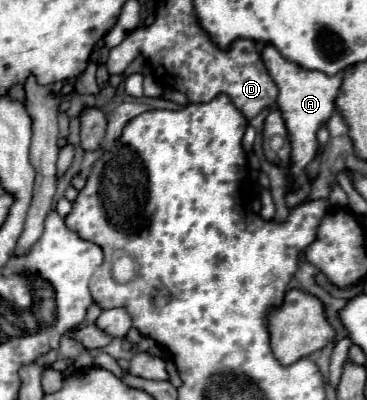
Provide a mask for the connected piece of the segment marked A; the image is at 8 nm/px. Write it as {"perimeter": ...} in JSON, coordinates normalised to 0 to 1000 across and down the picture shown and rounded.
{"perimeter":[[[736,110],[714,130],[714,150],[719,150],[725,170],[730,170],[730,185],[741,190],[741,200],[757,215],[757,250],[752,250],[752,260],[757,260],[757,270],[768,280],[768,295],[779,305],[779,320],[785,320],[785,335],[790,335],[790,355],[796,355],[796,420],[785,425],[785,435],[796,445],[801,475],[785,480],[779,505],[785,505],[790,520],[801,520],[823,500],[839,495],[850,455],[834,445],[828,420],[861,390],[861,370],[866,370],[861,330],[866,330],[866,320],[877,310],[888,310],[894,295],[910,280],[910,250],[916,250],[916,235],[921,235],[926,210],[932,210],[932,180],[921,180],[916,190],[894,190],[894,185],[877,185],[877,180],[823,175],[817,165],[796,160],[790,150],[779,150]]]}

